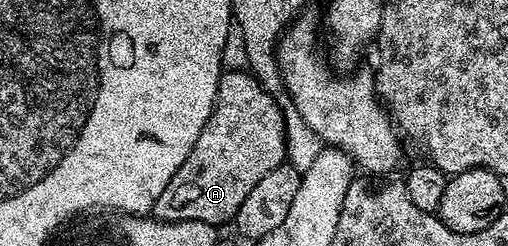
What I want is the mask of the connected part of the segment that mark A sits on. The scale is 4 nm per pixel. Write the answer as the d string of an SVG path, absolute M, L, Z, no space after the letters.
M226 71L217 87L217 104L207 118L191 154L175 170L175 178L167 182L167 190L159 194L153 204L152 215L167 222L198 220L214 226L221 226L224 220L232 221L239 206L255 190L255 186L266 174L271 174L280 164L286 163L285 155L285 119L275 97L263 90L261 83L248 71Z

